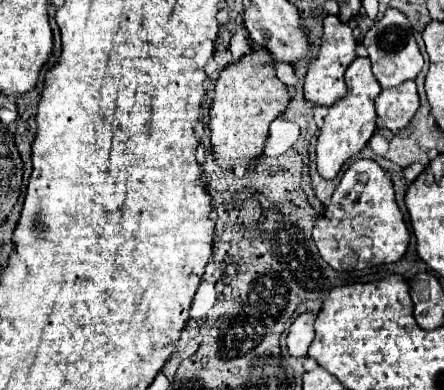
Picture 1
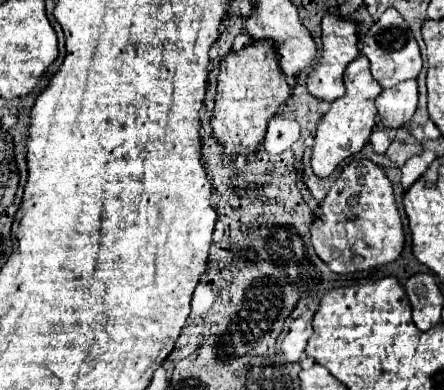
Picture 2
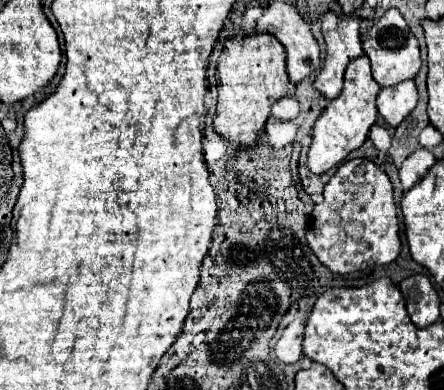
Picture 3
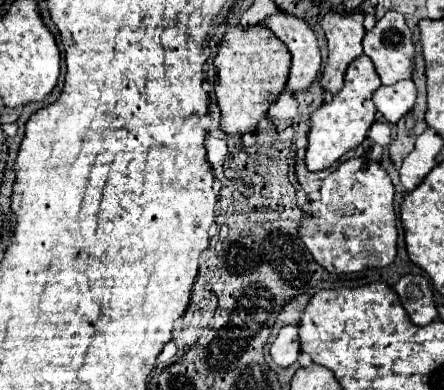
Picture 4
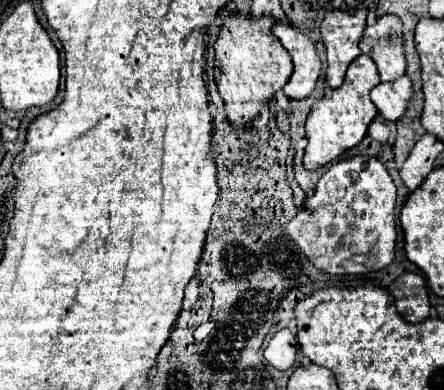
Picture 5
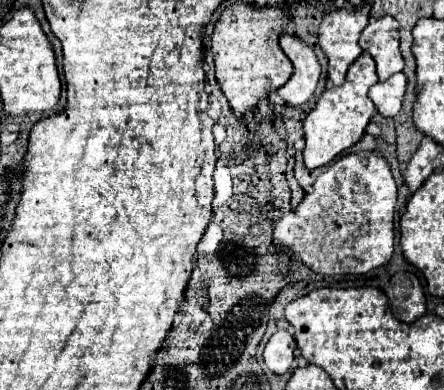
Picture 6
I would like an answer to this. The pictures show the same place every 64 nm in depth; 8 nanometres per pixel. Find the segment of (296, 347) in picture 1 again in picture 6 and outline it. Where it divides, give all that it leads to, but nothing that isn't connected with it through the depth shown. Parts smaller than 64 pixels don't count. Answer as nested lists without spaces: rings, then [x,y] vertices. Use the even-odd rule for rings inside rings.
[[[280,330],[268,340],[262,352],[262,358],[274,374],[286,374],[294,362],[294,350],[296,350],[296,342],[292,334],[286,330]]]

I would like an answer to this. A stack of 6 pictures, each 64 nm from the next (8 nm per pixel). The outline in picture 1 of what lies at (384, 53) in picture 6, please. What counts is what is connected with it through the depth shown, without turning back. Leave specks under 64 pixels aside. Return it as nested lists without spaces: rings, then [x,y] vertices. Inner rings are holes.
[[[388,8],[384,16],[366,32],[362,44],[368,48],[368,58],[372,60],[372,72],[382,88],[394,88],[406,80],[414,80],[422,70],[424,60],[414,40],[412,26],[406,20],[406,16],[394,8]]]

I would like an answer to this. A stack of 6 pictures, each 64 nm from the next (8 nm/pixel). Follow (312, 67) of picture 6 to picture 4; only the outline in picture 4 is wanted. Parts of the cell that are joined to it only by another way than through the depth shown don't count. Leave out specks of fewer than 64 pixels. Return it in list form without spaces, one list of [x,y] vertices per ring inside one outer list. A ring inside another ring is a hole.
[[[284,12],[268,16],[264,24],[276,34],[276,38],[286,44],[292,54],[290,80],[286,84],[286,90],[292,94],[308,90],[320,70],[320,50],[314,32],[304,20]]]

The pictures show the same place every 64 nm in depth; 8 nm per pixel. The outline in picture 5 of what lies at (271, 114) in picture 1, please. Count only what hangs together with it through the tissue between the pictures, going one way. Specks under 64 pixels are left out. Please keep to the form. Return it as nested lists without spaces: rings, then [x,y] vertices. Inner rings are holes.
[[[230,14],[218,32],[218,40],[214,44],[214,78],[218,92],[224,98],[228,120],[234,128],[244,126],[258,116],[262,104],[266,104],[292,74],[292,60],[272,34],[276,22],[278,20],[274,16],[252,18]]]

